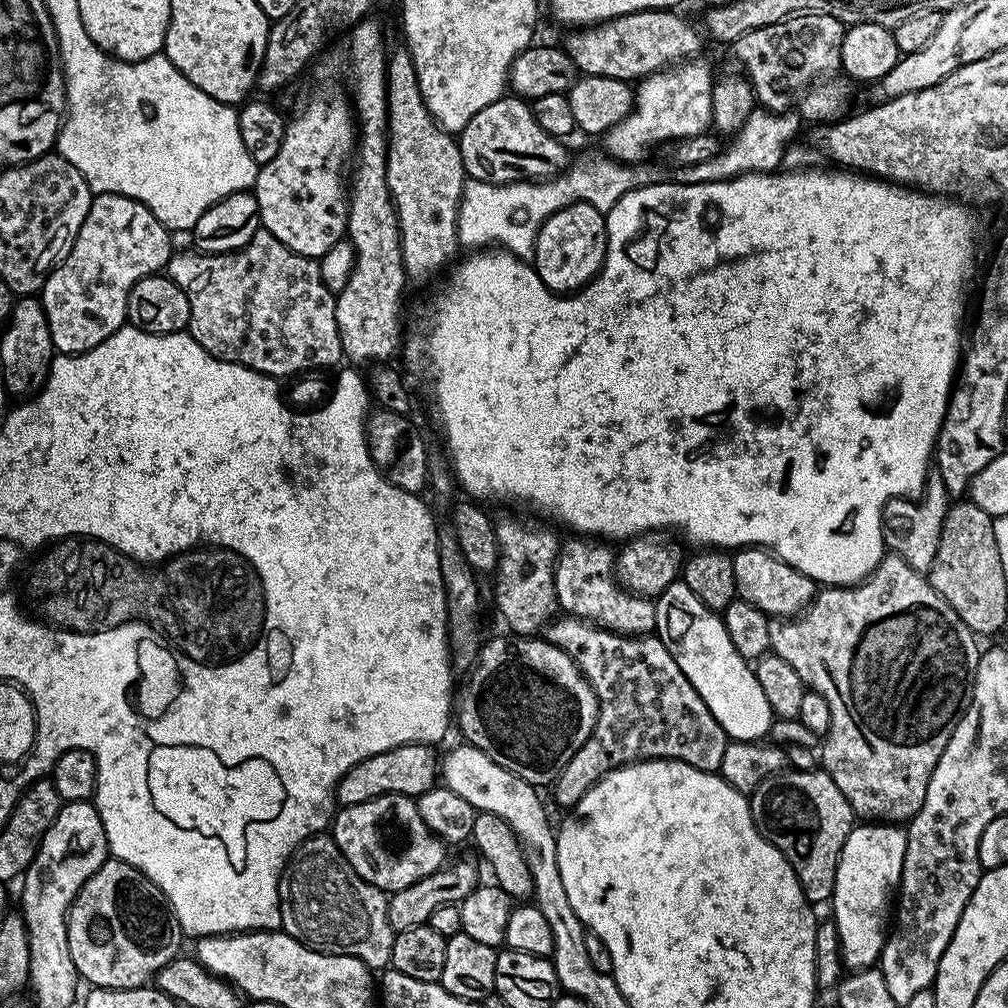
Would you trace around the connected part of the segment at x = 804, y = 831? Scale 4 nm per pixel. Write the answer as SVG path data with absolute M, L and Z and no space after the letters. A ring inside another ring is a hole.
M792 771L774 773L751 792L754 826L790 862L808 903L827 905L834 894L842 846L854 827L854 813L828 772Z

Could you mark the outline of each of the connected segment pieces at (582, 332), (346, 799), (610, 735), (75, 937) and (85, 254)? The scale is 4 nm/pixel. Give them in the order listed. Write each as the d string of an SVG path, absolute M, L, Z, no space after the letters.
M811 167L801 168L799 171L748 172L731 180L704 181L694 185L654 184L645 188L634 188L606 214L608 245L600 273L580 291L571 294L551 292L542 282L542 278L538 278L531 263L519 260L503 250L476 250L468 254L464 261L461 259L460 268L453 267L447 273L449 276L445 278L440 293L433 298L432 313L428 316L428 329L424 332L424 360L428 363L428 380L432 383L432 400L440 407L440 424L444 427L443 447L459 487L465 488L469 497L480 502L509 500L512 504L525 504L526 507L533 508L533 513L544 518L549 516L550 519L573 528L576 531L573 533L583 534L588 538L624 542L637 534L681 528L685 536L683 539L696 544L692 546L721 550L759 546L771 550L790 567L798 569L803 576L809 576L820 586L851 586L859 584L861 580L867 580L868 575L878 567L886 555L880 525L884 503L894 496L918 498L924 493L924 483L928 480L930 465L934 460L936 439L944 416L948 413L948 398L952 395L952 385L962 359L960 319L964 316L964 295L968 292L968 283L976 272L976 244L972 241L976 236L976 220L968 209L971 207L960 202L945 202L937 195L923 190L913 190L903 184L894 184L867 174L857 174L852 170L824 171L823 167Z
M403 744L394 750L374 754L358 762L336 783L336 798L341 805L361 804L379 796L417 797L438 784L438 756L427 744Z
M569 615L553 619L543 629L542 636L566 654L570 654L581 674L592 684L600 703L598 718L590 738L582 742L578 754L574 754L574 758L566 762L562 774L558 774L558 778L550 785L558 807L571 810L582 798L582 794L586 794L586 790L594 787L606 774L627 764L637 764L640 760L677 760L703 772L719 773L722 754L726 754L730 737L722 730L714 714L710 714L706 702L702 702L698 690L694 690L686 674L682 674L678 662L674 662L670 650L666 650L659 636L619 636L617 632L608 632L587 620L578 620Z
M109 858L104 865L78 890L68 911L68 941L70 958L74 958L76 975L81 981L89 980L92 988L142 988L155 981L156 973L162 971L171 960L181 955L180 923L172 915L168 900L134 866Z
M113 192L93 195L86 222L82 222L82 230L78 230L78 238L74 238L67 256L52 269L38 296L40 303L44 305L50 326L53 349L60 354L85 352L106 342L110 334L125 327L128 318L128 292L142 278L163 273L167 269L168 260L174 251L171 238L173 239L169 229L158 222L158 218L154 218L149 208L142 206L134 198Z

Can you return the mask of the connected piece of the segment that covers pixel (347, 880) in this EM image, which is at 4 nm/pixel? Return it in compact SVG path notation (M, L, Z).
M331 835L311 836L301 842L280 875L280 923L287 936L292 936L315 952L358 958L370 970L384 970L392 963L392 937L388 921L388 896L366 882L348 865Z

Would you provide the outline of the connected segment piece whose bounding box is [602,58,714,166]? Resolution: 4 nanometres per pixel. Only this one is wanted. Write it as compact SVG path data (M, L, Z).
M704 58L685 60L683 64L644 77L635 85L631 114L603 137L607 155L613 161L632 166L643 161L647 157L644 155L659 144L671 145L688 136L707 133L712 122L713 83L712 68Z

